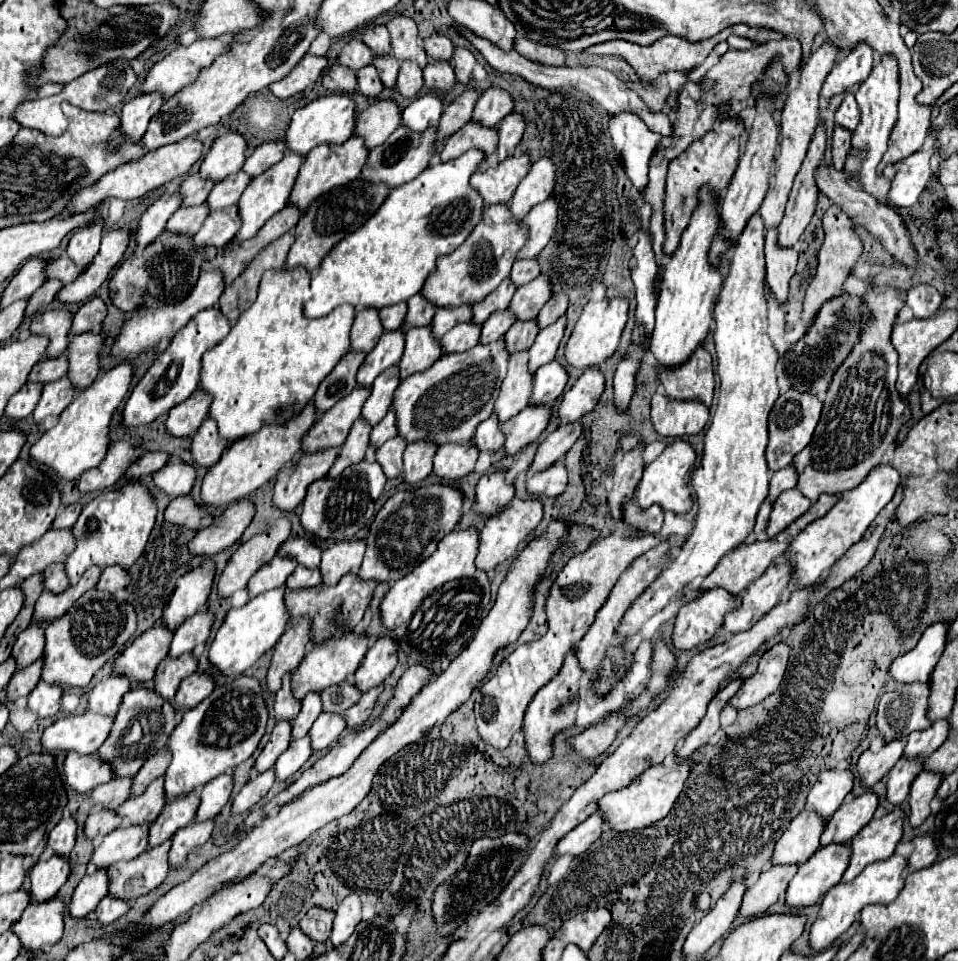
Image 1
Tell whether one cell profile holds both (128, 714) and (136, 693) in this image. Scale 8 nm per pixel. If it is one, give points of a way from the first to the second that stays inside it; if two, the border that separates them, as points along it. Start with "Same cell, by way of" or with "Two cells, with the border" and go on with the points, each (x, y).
Same cell, by way of (137, 706)

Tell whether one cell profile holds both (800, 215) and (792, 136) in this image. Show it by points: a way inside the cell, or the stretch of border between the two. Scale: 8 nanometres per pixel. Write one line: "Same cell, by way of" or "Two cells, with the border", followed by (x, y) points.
Two cells, with the border (777, 228), (783, 220), (795, 177), (807, 156), (810, 142), (819, 124)

